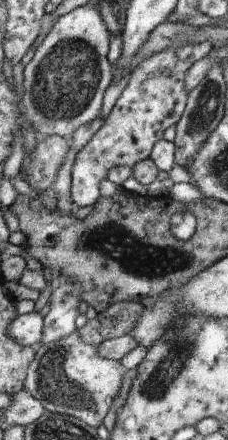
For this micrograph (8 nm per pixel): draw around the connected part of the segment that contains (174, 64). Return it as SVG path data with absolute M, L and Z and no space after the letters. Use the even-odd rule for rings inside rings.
M207 41L200 44L169 48L146 59L135 69L128 85L117 99L104 124L76 154L71 180L71 198L74 207L89 207L89 205L95 204L102 197L100 190L101 182L107 178L106 173L108 169L119 167L119 165L127 165L133 170L136 163L151 157L157 142L163 140L169 125L180 121L179 115L181 115L181 111L184 111L183 107L187 105L187 94L183 87L185 71L189 69L189 65L193 65L201 57L207 56L207 51L209 51L209 42Z

